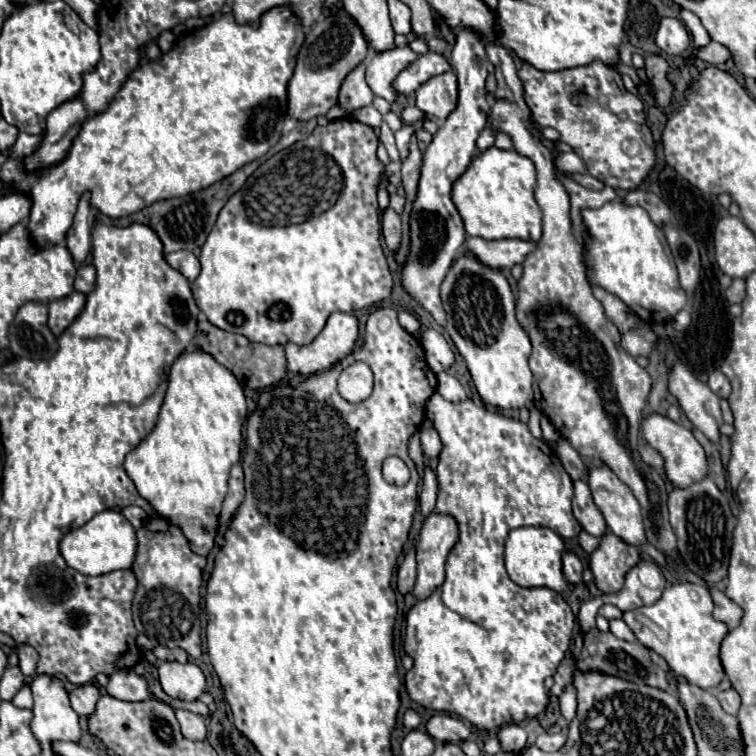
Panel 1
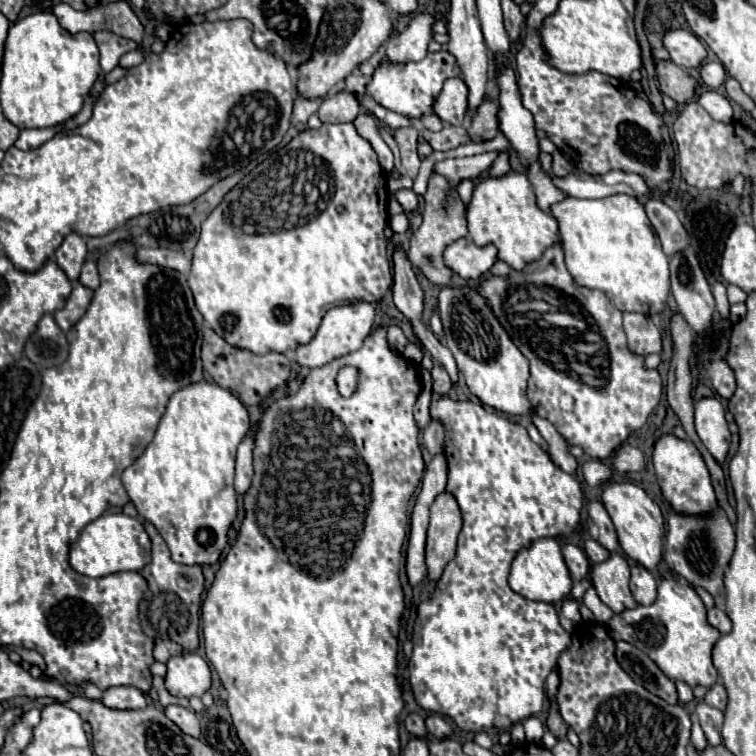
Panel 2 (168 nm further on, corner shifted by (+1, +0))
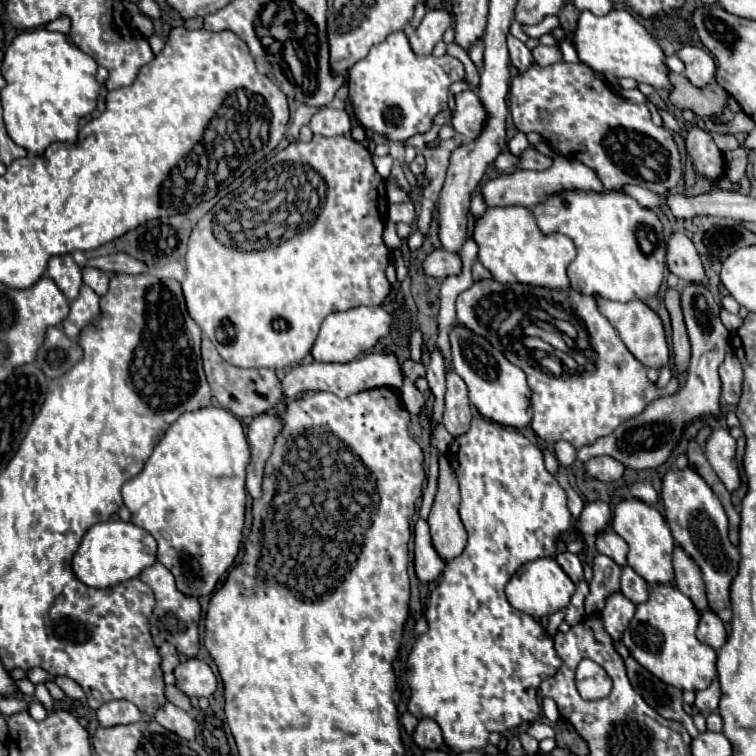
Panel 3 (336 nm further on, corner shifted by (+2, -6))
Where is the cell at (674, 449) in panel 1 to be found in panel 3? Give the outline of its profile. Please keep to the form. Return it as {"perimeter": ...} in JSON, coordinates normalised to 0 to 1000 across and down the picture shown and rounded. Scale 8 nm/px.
{"perimeter":[[[917,619],[882,624],[877,632],[874,656],[880,669],[880,685],[890,704],[893,717],[917,738],[917,743],[922,743],[927,754],[940,810],[948,812],[951,807],[964,804],[967,802],[964,775],[975,762],[980,735],[978,735],[978,728],[962,712],[964,690],[951,659],[943,653],[935,638]]]}

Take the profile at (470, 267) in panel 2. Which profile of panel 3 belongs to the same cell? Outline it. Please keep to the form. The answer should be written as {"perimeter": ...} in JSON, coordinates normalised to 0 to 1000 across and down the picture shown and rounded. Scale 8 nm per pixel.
{"perimeter":[[[586,328],[573,331],[560,344],[560,362],[567,368],[583,368],[610,362],[610,341],[604,336],[594,336]]]}

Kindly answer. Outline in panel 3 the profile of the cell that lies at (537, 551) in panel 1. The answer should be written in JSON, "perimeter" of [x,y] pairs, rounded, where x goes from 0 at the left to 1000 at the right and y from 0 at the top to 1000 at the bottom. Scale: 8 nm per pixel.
{"perimeter":[[[713,738],[708,743],[689,749],[684,754],[684,759],[676,765],[676,770],[671,772],[671,791],[673,791],[676,802],[710,820],[718,815],[726,815],[737,807],[750,804],[758,783],[761,783],[761,772],[742,754],[742,749],[737,749],[734,738]]]}

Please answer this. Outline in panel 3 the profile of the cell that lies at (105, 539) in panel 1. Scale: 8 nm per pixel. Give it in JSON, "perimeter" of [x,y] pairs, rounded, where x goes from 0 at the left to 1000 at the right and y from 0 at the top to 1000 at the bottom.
{"perimeter":[[[144,688],[144,690],[131,690],[112,704],[97,735],[97,757],[110,772],[120,778],[144,778],[157,770],[181,765],[187,754],[192,754],[208,741],[205,735],[208,735],[208,717],[194,701],[173,690]]]}

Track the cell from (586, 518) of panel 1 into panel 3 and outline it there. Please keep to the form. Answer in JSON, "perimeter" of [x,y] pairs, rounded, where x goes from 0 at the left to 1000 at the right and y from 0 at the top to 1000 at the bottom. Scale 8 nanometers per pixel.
{"perimeter":[[[800,701],[790,709],[790,728],[792,733],[806,735],[813,746],[819,749],[829,749],[827,738],[829,738],[829,722],[824,712],[816,712],[816,706],[811,706],[811,701]]]}

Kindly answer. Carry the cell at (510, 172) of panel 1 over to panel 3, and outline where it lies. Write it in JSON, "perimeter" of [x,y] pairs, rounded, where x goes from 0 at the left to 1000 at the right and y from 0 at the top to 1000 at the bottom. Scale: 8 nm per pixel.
{"perimeter":[[[647,275],[628,296],[626,317],[634,325],[634,347],[652,362],[652,370],[718,378],[729,384],[755,384],[747,360],[761,341],[761,325],[755,315],[745,310],[716,310],[700,275]]]}

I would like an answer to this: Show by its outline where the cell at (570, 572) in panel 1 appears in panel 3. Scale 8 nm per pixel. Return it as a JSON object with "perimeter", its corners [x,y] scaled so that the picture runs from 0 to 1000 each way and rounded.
{"perimeter":[[[742,730],[742,733],[734,735],[734,741],[737,741],[737,746],[745,751],[745,757],[747,757],[761,772],[771,765],[771,749],[769,749],[769,743],[766,743],[766,738],[763,738],[761,733],[755,733],[755,730]]]}

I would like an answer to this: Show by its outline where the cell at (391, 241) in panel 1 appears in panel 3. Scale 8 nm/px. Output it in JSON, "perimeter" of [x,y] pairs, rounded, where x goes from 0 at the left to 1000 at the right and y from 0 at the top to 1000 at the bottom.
{"perimeter":[[[599,492],[591,495],[586,561],[602,579],[615,574],[623,563],[623,534],[620,534],[620,524],[618,524],[618,511]]]}

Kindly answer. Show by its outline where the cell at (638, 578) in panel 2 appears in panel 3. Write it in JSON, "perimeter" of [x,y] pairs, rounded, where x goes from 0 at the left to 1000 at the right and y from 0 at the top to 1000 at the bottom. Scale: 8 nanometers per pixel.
{"perimeter":[[[827,749],[821,759],[821,786],[837,799],[851,799],[856,794],[856,770],[832,749]]]}

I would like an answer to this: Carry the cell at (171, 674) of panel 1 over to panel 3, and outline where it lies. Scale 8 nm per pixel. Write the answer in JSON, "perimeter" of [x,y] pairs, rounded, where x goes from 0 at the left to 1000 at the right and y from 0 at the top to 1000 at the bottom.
{"perimeter":[[[250,870],[245,876],[239,876],[231,884],[231,894],[234,894],[234,910],[242,913],[247,921],[279,921],[287,910],[287,897],[282,892],[282,886],[261,873],[261,870]]]}

